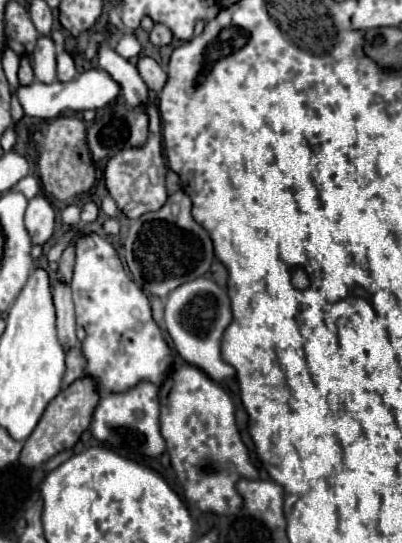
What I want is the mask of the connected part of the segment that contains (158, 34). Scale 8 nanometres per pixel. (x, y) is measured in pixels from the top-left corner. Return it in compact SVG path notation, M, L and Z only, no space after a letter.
M156 23L154 27L152 27L152 31L150 31L150 41L154 43L154 45L168 45L170 41L172 41L174 37L172 37L172 31L166 27L166 25L160 25L160 23Z

